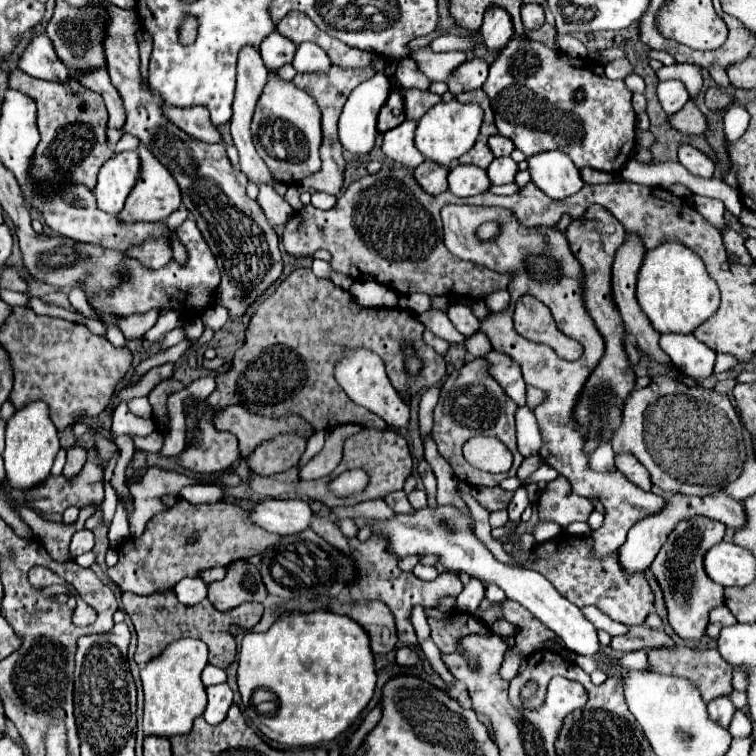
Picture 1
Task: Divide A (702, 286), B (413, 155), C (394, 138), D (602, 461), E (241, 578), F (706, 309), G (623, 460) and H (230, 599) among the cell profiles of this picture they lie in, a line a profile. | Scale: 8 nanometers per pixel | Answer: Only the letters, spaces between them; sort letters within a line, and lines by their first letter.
A F
B C
D
E H
G

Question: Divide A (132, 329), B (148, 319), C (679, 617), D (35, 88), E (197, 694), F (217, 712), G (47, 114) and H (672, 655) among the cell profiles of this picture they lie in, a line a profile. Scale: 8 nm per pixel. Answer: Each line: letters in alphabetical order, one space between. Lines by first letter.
A B
C
D G
E
F
H

